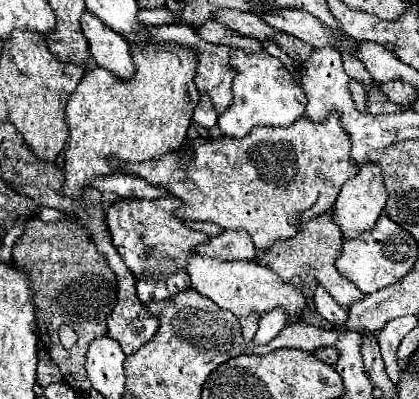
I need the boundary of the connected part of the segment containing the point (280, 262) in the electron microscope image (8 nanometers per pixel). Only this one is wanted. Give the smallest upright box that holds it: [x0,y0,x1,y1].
[256,211,364,307]

